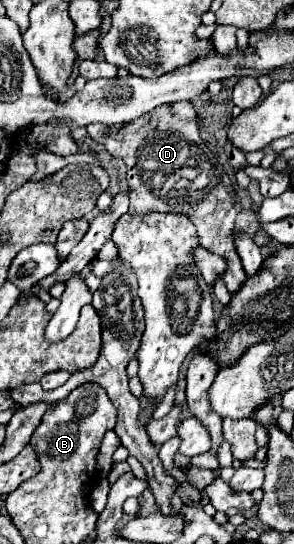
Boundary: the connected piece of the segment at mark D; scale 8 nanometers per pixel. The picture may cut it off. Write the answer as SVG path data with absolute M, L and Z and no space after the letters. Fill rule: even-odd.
M174 103L162 105L142 119L122 125L118 131L110 131L108 125L88 125L88 135L104 145L110 155L126 163L126 181L130 187L130 213L166 211L182 213L196 225L200 245L216 255L230 259L230 271L222 277L228 291L234 295L246 281L246 271L234 247L234 217L240 213L238 197L234 195L224 171L218 171L218 159L200 139L194 105Z

